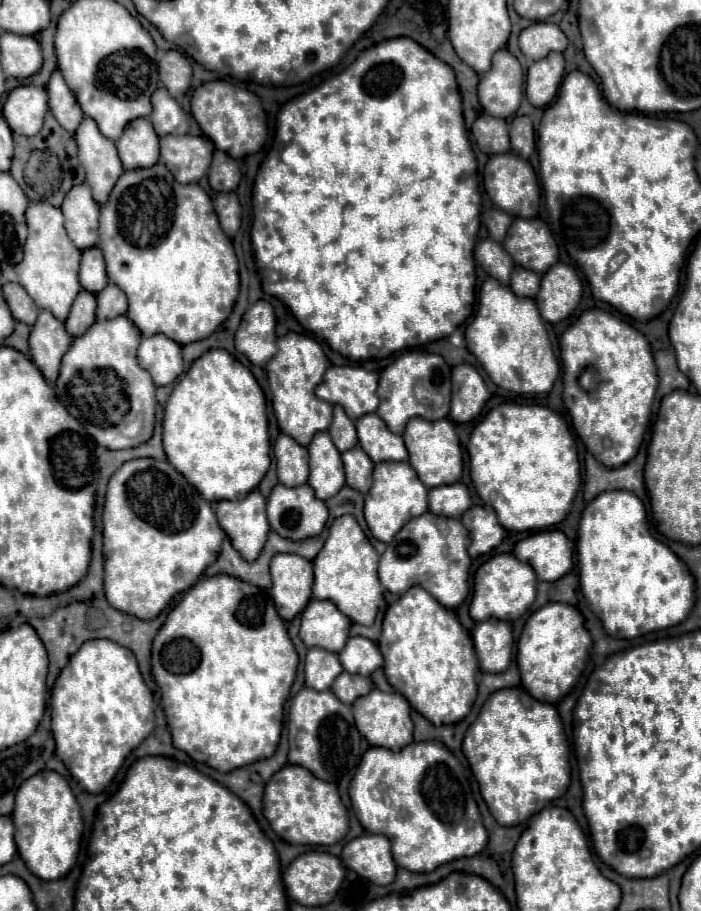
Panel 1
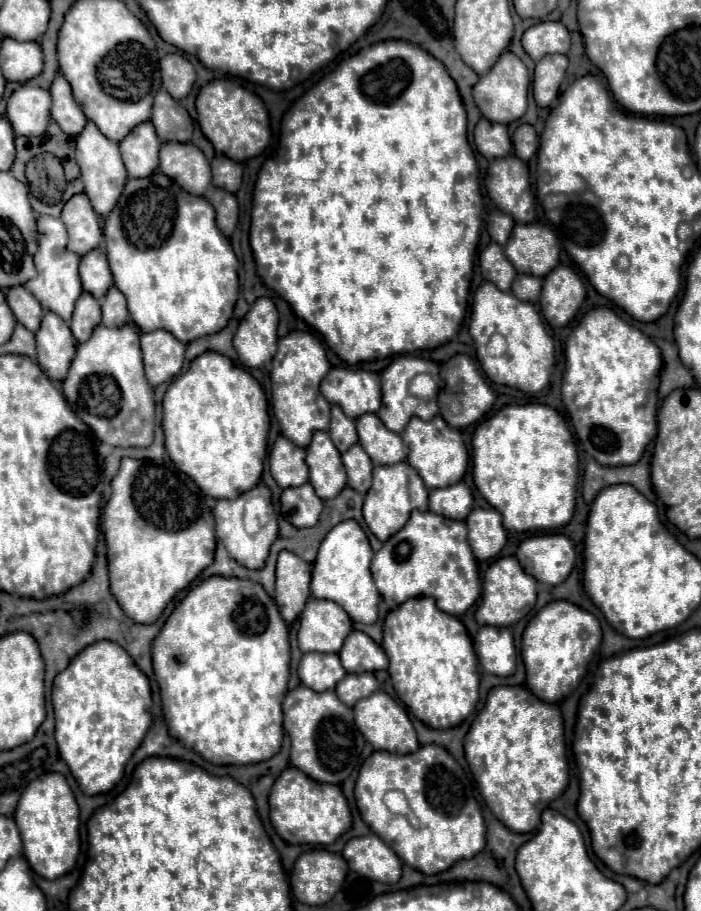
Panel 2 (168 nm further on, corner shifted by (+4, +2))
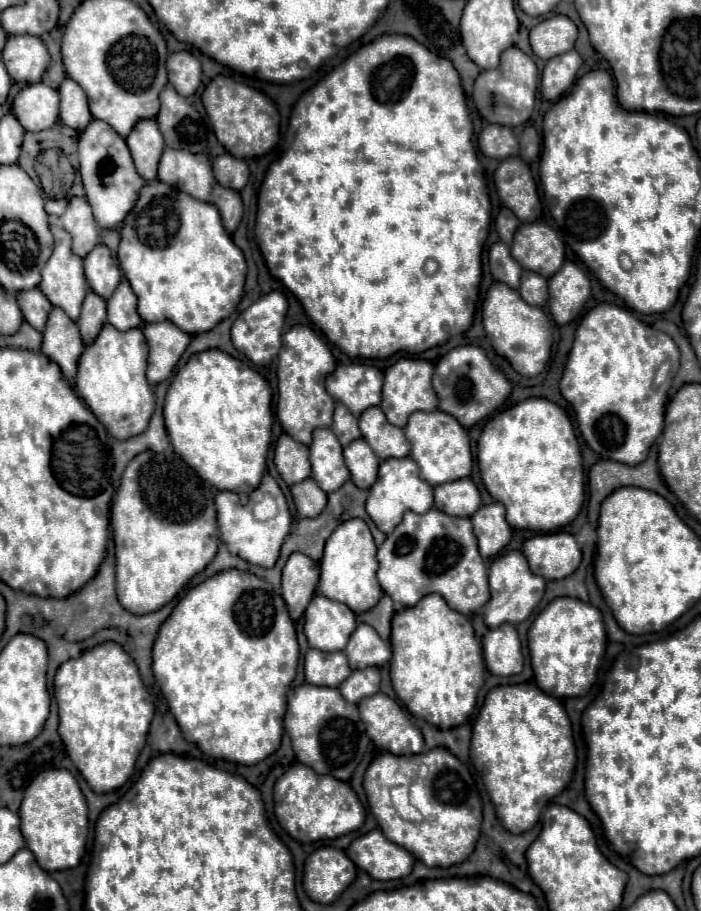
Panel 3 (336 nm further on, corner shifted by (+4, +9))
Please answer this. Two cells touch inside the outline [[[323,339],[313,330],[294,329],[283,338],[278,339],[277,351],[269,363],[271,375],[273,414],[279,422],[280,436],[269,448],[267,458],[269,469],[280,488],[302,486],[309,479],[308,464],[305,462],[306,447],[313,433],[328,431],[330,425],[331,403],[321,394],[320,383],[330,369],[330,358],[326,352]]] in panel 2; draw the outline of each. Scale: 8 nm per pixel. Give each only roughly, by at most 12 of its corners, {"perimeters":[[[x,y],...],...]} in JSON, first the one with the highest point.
{"perimeters":[[[294,329],[269,363],[280,434],[306,448],[328,431],[323,339]],[[285,436],[269,448],[269,469],[280,488],[309,479],[306,448]]]}

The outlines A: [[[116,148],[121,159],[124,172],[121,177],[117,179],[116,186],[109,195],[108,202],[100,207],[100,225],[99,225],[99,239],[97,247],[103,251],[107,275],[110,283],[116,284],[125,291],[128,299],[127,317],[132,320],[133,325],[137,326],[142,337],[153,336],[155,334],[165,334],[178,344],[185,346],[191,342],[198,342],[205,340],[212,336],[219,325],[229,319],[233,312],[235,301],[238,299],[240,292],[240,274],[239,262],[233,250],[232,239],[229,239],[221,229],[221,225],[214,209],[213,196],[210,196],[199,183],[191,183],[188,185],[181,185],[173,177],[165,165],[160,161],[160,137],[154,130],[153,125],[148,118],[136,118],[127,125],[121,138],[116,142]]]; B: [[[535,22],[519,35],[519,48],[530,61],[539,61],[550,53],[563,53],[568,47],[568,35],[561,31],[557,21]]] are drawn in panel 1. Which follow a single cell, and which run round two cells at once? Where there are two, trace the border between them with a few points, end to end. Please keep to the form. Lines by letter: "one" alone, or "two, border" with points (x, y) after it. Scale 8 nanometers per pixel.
A: two, border (159, 161), (149, 167), (127, 169), (124, 171)
B: one

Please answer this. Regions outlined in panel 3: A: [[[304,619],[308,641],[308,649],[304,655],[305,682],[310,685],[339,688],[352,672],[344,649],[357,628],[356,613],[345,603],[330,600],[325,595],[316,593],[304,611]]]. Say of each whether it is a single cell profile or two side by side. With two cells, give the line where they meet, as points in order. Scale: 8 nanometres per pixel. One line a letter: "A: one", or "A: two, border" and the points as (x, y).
A: two, border (308, 648), (313, 647), (325, 651), (343, 650)

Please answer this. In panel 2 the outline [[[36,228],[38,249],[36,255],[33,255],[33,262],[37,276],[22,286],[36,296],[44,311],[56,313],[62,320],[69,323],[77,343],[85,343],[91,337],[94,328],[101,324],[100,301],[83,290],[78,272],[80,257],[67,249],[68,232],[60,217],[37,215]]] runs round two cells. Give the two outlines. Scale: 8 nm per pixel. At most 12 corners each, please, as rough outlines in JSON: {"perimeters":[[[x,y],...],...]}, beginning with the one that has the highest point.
{"perimeters":[[[37,215],[37,276],[22,286],[72,320],[84,291],[60,217]],[[83,291],[69,328],[77,343],[101,324],[100,301]]]}

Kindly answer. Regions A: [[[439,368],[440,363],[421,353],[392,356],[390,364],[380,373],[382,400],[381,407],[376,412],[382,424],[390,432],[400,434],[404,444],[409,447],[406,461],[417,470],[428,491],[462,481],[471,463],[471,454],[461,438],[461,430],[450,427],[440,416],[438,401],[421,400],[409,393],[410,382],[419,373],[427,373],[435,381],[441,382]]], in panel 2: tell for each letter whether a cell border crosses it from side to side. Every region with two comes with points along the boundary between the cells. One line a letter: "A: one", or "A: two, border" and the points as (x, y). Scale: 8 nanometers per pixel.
A: two, border (439, 415), (436, 414), (430, 419), (423, 419), (414, 415), (407, 422), (401, 434)

